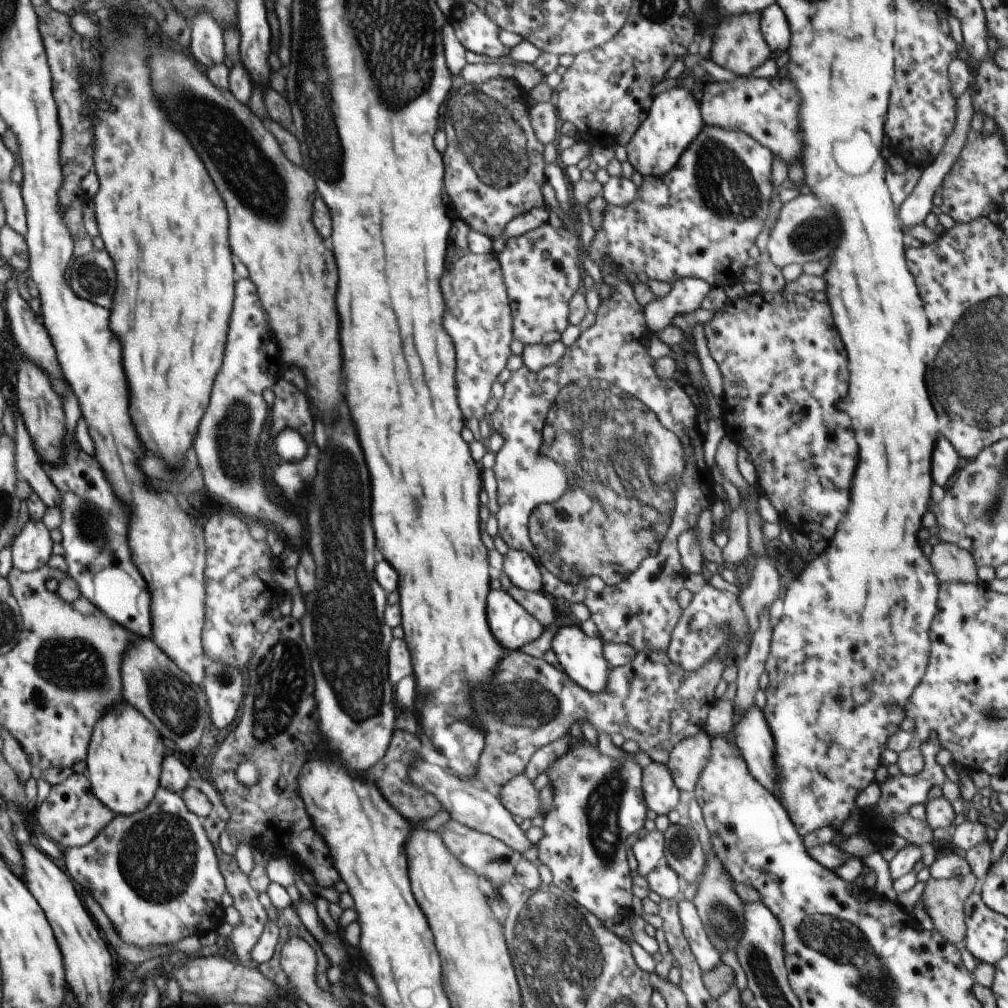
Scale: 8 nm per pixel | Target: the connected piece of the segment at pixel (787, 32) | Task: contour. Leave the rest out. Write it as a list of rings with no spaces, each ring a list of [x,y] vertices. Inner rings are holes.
[[[778,3],[771,4],[761,12],[761,33],[772,53],[777,56],[786,51],[791,41],[791,30],[785,12]]]

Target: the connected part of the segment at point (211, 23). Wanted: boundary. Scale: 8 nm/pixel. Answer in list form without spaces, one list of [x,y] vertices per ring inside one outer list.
[[[205,11],[198,13],[190,20],[191,41],[189,52],[191,57],[210,67],[224,64],[224,39],[221,26]]]

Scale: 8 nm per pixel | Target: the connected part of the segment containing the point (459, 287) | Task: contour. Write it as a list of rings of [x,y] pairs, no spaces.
[[[470,251],[468,253],[452,266],[452,270],[448,270],[442,276],[442,294],[446,296],[444,328],[446,328],[446,332],[450,332],[454,344],[456,344],[456,356],[458,356],[458,368],[456,368],[458,404],[460,404],[466,418],[481,420],[487,418],[486,404],[493,396],[490,392],[492,383],[496,380],[498,374],[504,368],[507,368],[507,362],[511,355],[513,313],[504,284],[502,267],[496,254],[475,255]]]

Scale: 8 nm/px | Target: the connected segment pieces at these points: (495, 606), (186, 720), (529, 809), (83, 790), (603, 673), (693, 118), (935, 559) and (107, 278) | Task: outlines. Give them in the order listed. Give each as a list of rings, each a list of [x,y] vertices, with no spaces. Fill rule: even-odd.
[[[503,589],[492,590],[488,594],[486,614],[494,638],[506,651],[518,651],[525,644],[533,643],[545,629]]]
[[[140,636],[129,646],[121,666],[121,679],[126,694],[124,700],[148,717],[157,726],[162,738],[170,738],[182,752],[192,751],[198,746],[206,726],[210,724],[205,690],[194,684],[189,674],[150,637]]]
[[[524,773],[502,785],[497,795],[504,808],[520,818],[534,818],[540,815],[540,791],[536,790]]]
[[[72,773],[59,785],[52,785],[46,800],[36,806],[36,816],[43,834],[61,849],[88,844],[116,816],[110,807],[94,794],[85,773]]]
[[[563,619],[562,628],[552,639],[551,650],[553,650],[564,669],[564,672],[584,690],[593,693],[601,693],[606,690],[607,680],[611,667],[603,653],[604,640],[600,636],[588,636],[578,625],[571,619]]]
[[[678,87],[657,94],[653,98],[646,120],[642,121],[630,142],[625,146],[628,159],[642,176],[660,177],[678,164],[682,153],[702,132],[703,125],[699,101],[690,91]]]
[[[952,542],[934,545],[929,561],[940,582],[978,583],[984,577],[971,552]]]
[[[106,250],[90,251],[70,266],[70,286],[84,300],[112,308],[116,292],[116,270]]]

